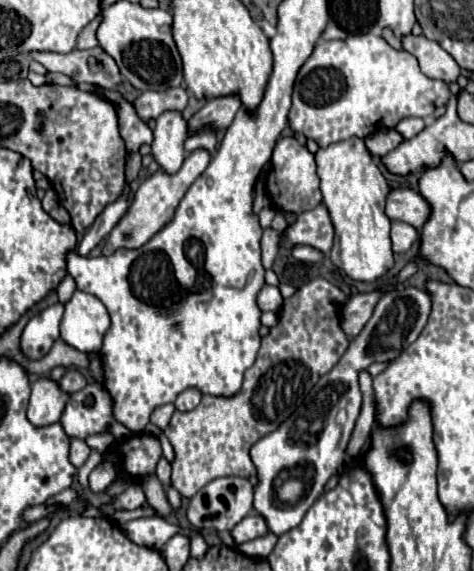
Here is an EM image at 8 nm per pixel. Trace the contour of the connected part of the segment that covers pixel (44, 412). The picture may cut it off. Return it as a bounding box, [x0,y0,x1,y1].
[27,376,69,426]

